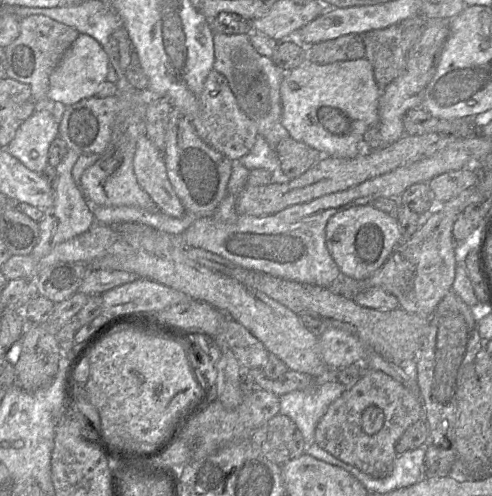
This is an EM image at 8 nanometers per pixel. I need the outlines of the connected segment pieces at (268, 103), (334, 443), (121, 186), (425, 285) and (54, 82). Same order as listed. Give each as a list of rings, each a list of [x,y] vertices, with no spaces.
[[[215,33],[213,34],[213,44],[213,69],[226,77],[240,108],[254,121],[258,134],[267,141],[271,148],[276,150],[281,140],[290,137],[281,122],[280,85],[286,72],[270,58],[260,55],[254,49],[249,34]]]
[[[368,369],[358,381],[333,401],[315,429],[315,443],[337,459],[358,468],[363,473],[383,479],[390,475],[397,452],[396,443],[404,431],[416,421],[424,419],[424,407],[402,383],[380,370]]]
[[[124,107],[117,115],[110,142],[99,159],[87,168],[80,179],[80,189],[92,207],[135,206],[147,211],[160,211],[155,202],[139,185],[134,172],[137,141],[146,133],[147,107]]]
[[[438,204],[437,211],[424,219],[410,239],[396,246],[372,277],[358,280],[341,273],[327,288],[351,299],[362,291],[382,288],[397,297],[401,309],[416,314],[432,314],[454,282],[456,260],[452,227],[458,216],[453,207],[440,207]]]
[[[80,34],[51,73],[47,99],[68,106],[97,95],[101,85],[107,81],[108,67],[108,56],[99,42],[89,35]]]

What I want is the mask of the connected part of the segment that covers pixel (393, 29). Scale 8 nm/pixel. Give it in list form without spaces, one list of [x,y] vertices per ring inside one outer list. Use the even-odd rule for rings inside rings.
[[[417,15],[386,28],[371,30],[360,34],[366,46],[365,58],[372,64],[374,78],[381,92],[405,71],[409,52],[424,32],[427,19],[425,16]]]

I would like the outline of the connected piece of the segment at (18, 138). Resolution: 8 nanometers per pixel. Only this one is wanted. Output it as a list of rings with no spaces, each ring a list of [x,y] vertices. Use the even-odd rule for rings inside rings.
[[[35,110],[4,149],[29,170],[42,174],[48,165],[49,147],[58,135],[59,119],[48,110]]]

